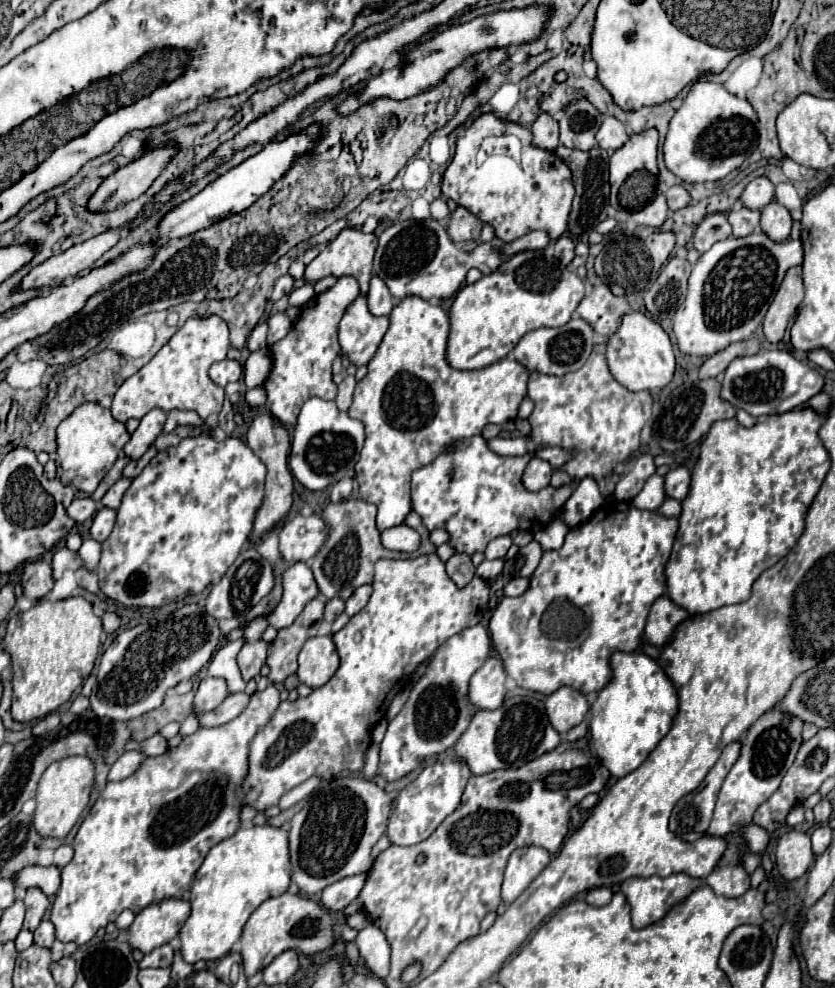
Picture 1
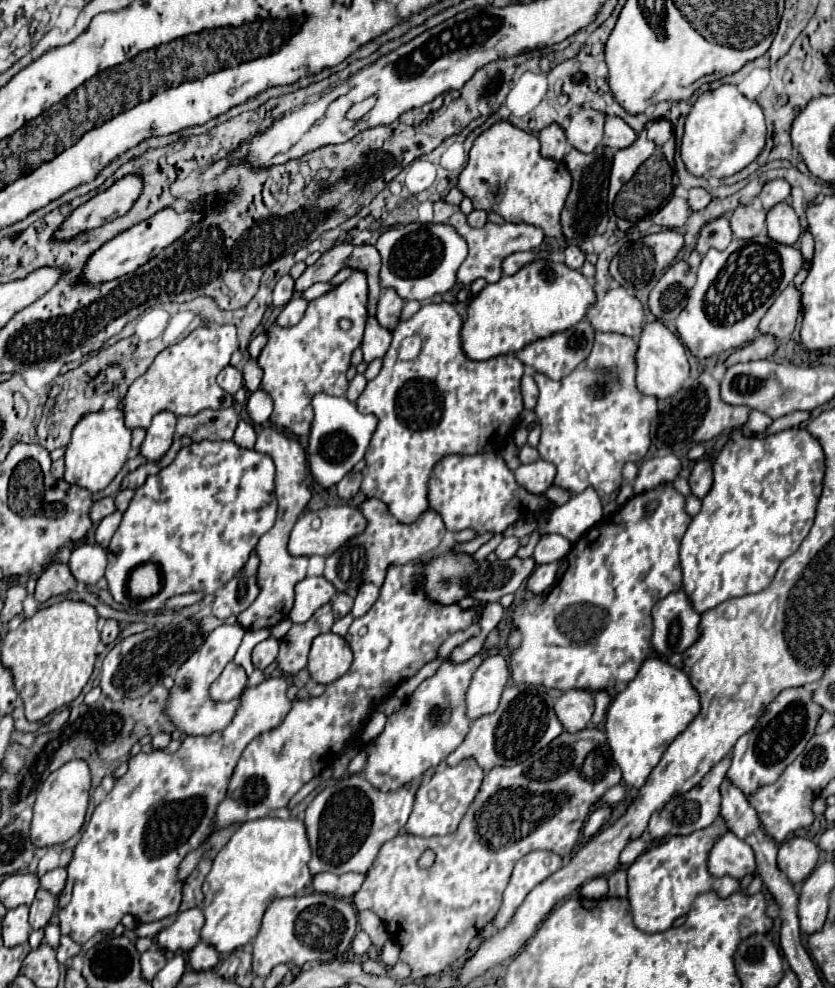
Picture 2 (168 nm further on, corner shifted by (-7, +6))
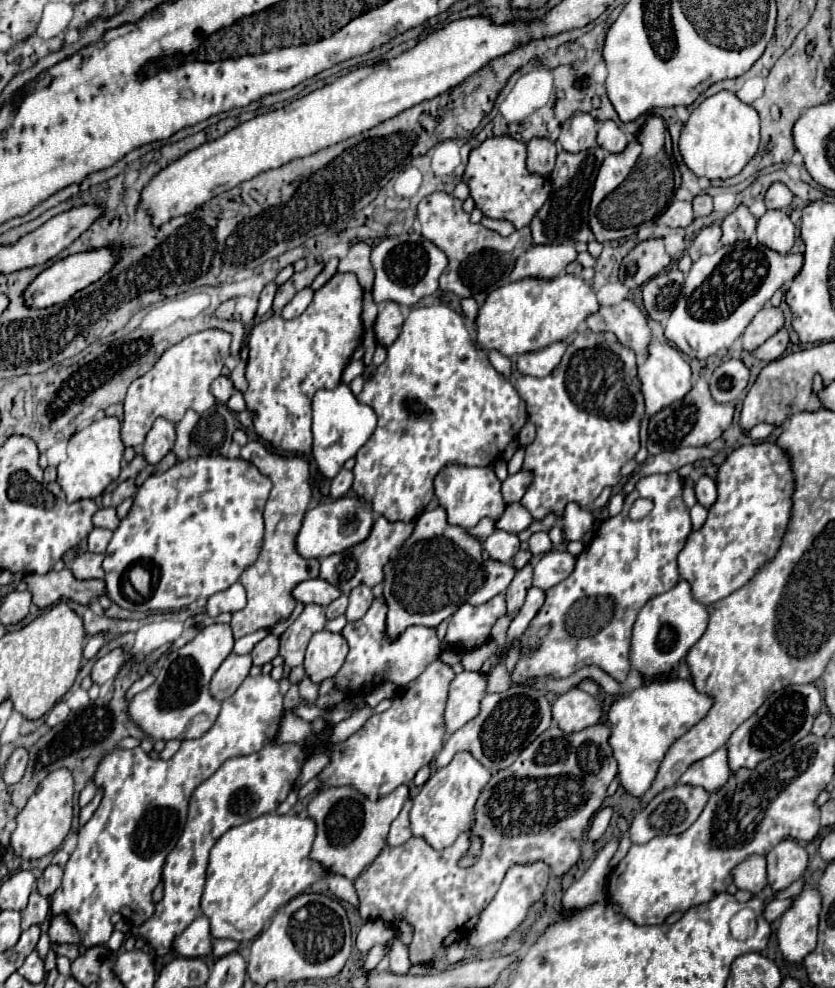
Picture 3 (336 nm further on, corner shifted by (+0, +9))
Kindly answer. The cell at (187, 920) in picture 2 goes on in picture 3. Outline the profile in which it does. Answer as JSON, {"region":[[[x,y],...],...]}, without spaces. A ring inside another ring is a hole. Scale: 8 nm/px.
{"region":[[[205,916],[195,918],[195,922],[175,940],[175,952],[185,958],[203,958],[213,950],[213,938],[209,932],[209,920]]]}

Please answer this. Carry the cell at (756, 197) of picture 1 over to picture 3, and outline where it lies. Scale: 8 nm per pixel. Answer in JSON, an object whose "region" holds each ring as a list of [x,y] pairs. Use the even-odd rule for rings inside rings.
{"region":[[[781,182],[771,184],[771,188],[765,194],[765,204],[767,208],[773,208],[773,210],[787,210],[791,202],[793,202],[791,190]]]}

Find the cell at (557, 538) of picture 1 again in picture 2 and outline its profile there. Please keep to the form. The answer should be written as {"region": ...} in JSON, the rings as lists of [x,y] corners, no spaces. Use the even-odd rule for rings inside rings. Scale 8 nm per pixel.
{"region":[[[546,533],[540,537],[540,541],[534,549],[534,559],[538,565],[550,563],[550,561],[560,561],[562,557],[566,557],[570,547],[572,547],[572,543],[568,539],[564,539],[562,535]]]}

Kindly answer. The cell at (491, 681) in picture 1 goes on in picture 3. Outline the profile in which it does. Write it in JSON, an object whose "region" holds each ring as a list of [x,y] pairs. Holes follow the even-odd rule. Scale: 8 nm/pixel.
{"region":[[[461,672],[455,676],[449,688],[447,706],[443,712],[447,736],[465,726],[479,714],[479,702],[485,696],[487,678],[481,672]]]}

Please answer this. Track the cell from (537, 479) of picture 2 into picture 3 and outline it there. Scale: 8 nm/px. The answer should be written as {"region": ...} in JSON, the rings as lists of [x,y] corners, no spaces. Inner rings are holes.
{"region":[[[517,472],[513,476],[509,476],[503,486],[501,486],[501,494],[503,494],[503,500],[509,504],[513,502],[519,502],[527,490],[527,486],[531,484],[531,472]]]}

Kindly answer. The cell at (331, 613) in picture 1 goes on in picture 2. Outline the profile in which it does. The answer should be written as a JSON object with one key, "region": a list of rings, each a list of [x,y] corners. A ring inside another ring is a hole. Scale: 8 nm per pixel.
{"region":[[[338,593],[336,601],[332,603],[334,617],[336,617],[336,619],[340,619],[340,617],[348,615],[348,613],[350,613],[350,609],[352,609],[352,603],[354,603],[354,599],[352,599],[350,595],[346,595],[346,593]]]}

